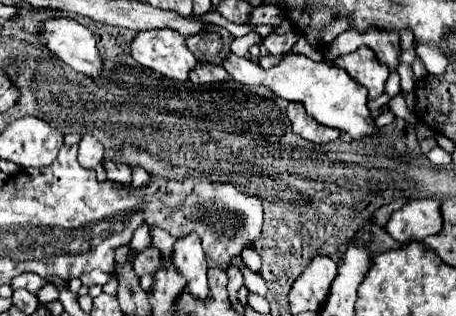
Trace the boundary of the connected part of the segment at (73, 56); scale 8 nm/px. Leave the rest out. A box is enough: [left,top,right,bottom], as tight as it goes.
[41,18,103,80]

